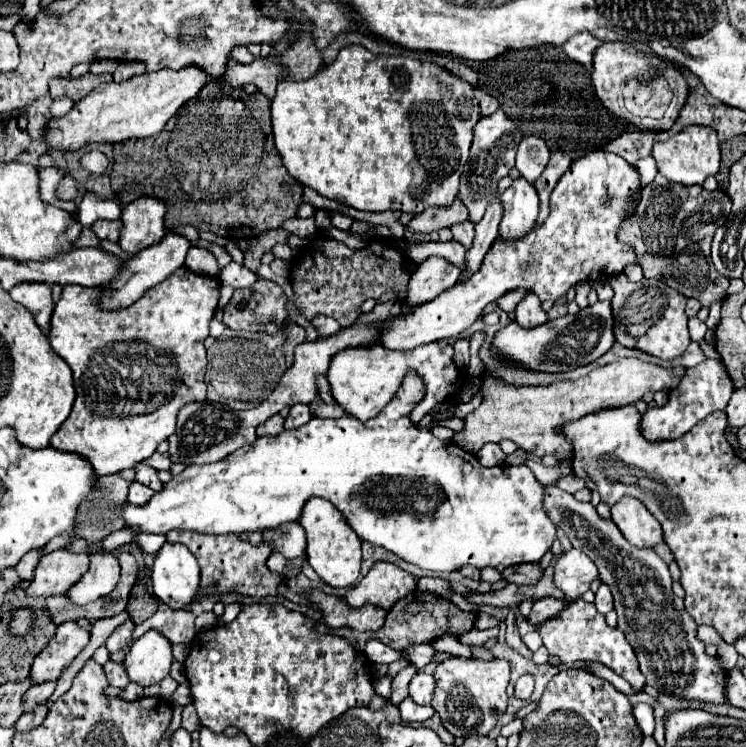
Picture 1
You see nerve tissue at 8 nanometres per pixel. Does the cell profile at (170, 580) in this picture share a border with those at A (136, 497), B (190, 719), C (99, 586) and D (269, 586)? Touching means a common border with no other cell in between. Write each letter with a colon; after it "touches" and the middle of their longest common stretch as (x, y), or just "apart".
A: apart
B: apart
C: apart
D: touches (192, 554)

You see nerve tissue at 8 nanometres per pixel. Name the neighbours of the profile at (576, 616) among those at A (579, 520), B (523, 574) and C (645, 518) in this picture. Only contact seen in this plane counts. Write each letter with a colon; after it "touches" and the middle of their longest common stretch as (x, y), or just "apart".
A: touches (634, 653)
B: apart
C: apart

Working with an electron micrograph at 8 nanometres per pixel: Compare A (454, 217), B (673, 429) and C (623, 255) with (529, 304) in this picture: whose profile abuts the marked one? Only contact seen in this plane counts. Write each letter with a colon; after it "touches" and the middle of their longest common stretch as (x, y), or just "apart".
A: apart
B: apart
C: touches (535, 293)

